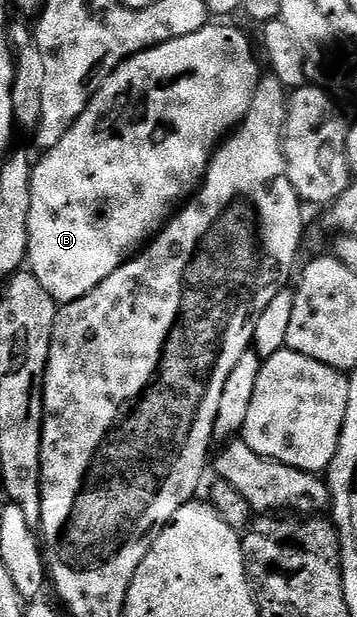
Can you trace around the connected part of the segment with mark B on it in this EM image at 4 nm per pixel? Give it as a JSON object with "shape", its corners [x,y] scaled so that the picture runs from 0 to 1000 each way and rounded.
{"shape":[[[588,39],[557,52],[535,52],[535,58],[459,68],[373,89],[356,99],[342,100],[339,109],[286,136],[244,169],[238,180],[221,188],[221,194],[176,220],[176,227],[165,227],[165,233],[134,245],[123,251],[126,258],[115,264],[106,261],[92,272],[76,431],[109,454],[109,460],[120,460],[120,467],[132,467],[137,478],[162,493],[207,489],[221,486],[221,480],[244,480],[244,473],[255,473],[269,464],[289,460],[289,454],[300,454],[300,447],[311,447],[311,441],[333,436],[398,394],[426,387],[459,368],[499,329],[521,318],[538,316],[546,303],[574,287],[585,258],[594,256],[597,245],[619,235],[625,220],[672,204],[686,193],[686,183],[697,180],[697,170],[714,156],[714,143],[734,125],[737,113],[720,109],[720,94],[709,89],[709,75],[697,70],[695,58],[653,42]]]}

